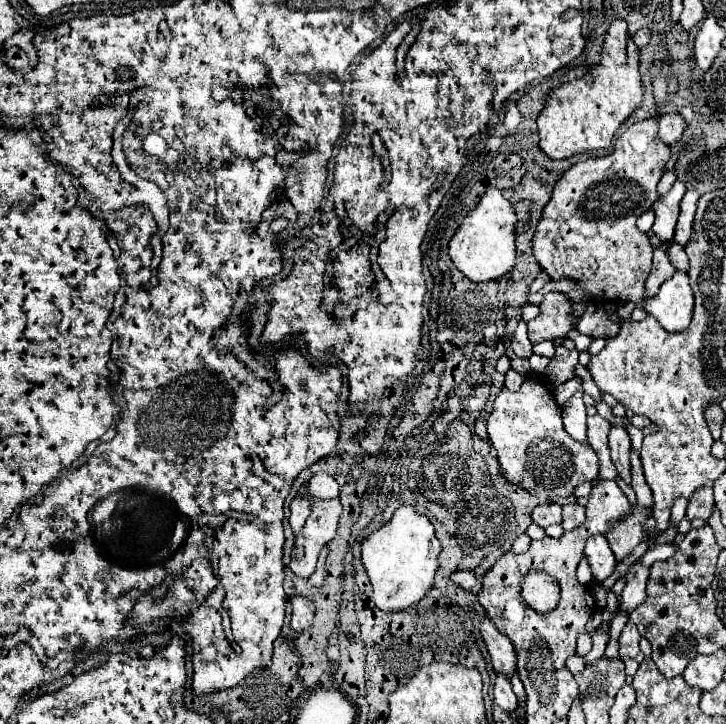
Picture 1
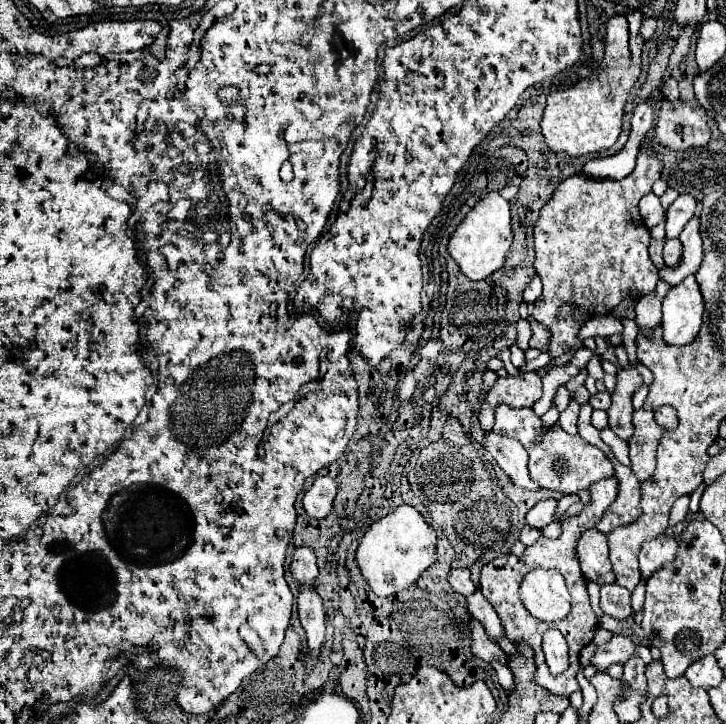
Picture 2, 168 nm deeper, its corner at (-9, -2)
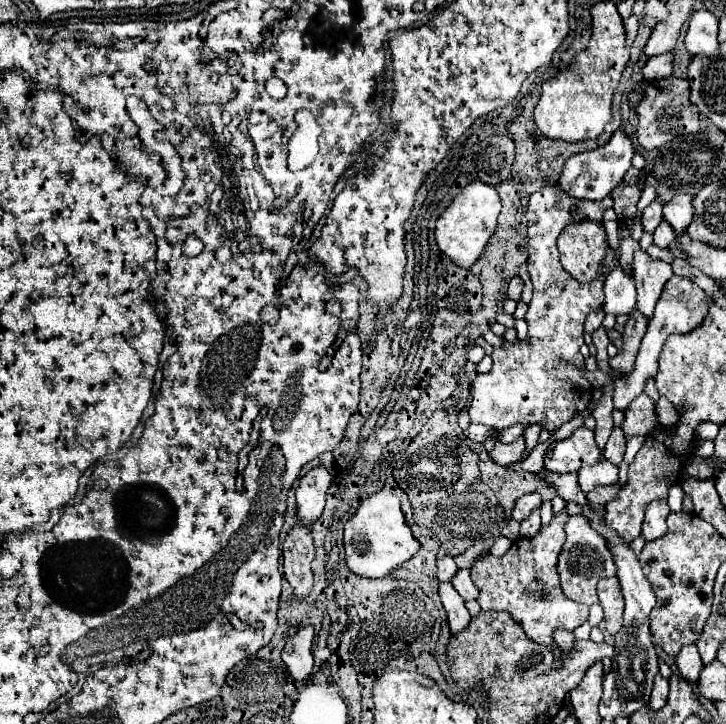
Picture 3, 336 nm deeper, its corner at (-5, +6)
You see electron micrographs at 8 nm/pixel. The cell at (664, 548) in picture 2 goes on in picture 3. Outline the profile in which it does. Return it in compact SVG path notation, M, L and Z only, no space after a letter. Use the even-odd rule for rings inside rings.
M655 499L647 505L645 509L645 521L643 521L643 537L645 541L653 541L657 537L661 537L667 529L667 519L669 515L669 505L667 505L667 499Z

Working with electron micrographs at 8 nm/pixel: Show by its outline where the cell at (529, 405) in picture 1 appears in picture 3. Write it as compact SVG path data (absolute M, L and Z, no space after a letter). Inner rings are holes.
M577 427L569 439L553 443L551 451L545 453L545 469L571 473L581 469L583 465L597 463L599 455L601 451L595 445L593 431L587 427Z

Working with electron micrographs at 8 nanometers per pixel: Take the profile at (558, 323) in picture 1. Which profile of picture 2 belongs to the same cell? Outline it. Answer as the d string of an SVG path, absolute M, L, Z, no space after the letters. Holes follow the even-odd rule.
M529 316L527 320L531 323L531 329L533 329L533 337L531 337L529 345L539 349L539 351L547 351L549 341L551 341L551 331L545 325L541 325L539 321L535 321L532 316Z

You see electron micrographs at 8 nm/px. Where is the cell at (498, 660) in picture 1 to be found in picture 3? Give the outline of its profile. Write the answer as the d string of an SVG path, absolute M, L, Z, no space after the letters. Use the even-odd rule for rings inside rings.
M459 569L453 579L451 579L455 591L465 599L465 601L471 601L471 599L477 599L477 587L473 585L471 577L469 577L469 569Z

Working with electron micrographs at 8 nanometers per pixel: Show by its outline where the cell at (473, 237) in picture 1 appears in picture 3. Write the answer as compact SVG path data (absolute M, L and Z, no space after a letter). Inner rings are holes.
M473 181L465 185L463 191L455 195L453 203L435 221L435 241L441 253L447 255L455 265L469 269L473 261L477 261L477 257L481 255L481 249L487 245L495 229L499 211L501 211L501 201L491 185L481 181Z

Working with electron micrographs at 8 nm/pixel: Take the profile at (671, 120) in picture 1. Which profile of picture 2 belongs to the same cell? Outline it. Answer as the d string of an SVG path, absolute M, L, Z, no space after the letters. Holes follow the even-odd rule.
M667 105L657 109L657 133L655 141L673 149L685 151L693 147L705 147L709 143L709 125L699 105Z

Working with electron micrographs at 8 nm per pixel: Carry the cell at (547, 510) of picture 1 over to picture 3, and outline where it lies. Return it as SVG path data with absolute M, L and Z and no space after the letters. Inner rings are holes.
M527 493L527 495L523 495L523 497L519 497L519 499L515 501L511 517L513 517L515 521L523 521L525 517L529 517L529 513L531 513L537 505L541 505L541 495L539 495L539 493Z

